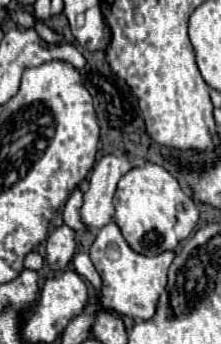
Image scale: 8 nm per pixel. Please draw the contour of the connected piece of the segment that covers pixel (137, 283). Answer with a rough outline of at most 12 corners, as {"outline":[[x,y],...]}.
{"outline":[[114,221],[90,247],[100,305],[148,321],[172,251],[138,255]]}

